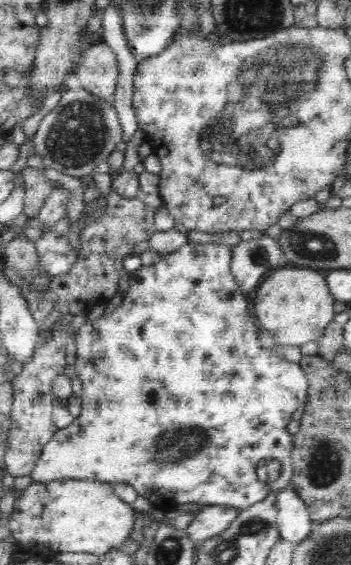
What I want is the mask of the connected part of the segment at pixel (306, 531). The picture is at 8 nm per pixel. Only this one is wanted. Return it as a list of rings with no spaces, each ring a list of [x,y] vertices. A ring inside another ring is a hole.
[[[291,486],[278,491],[277,507],[277,527],[283,541],[298,545],[313,533],[308,508]]]

